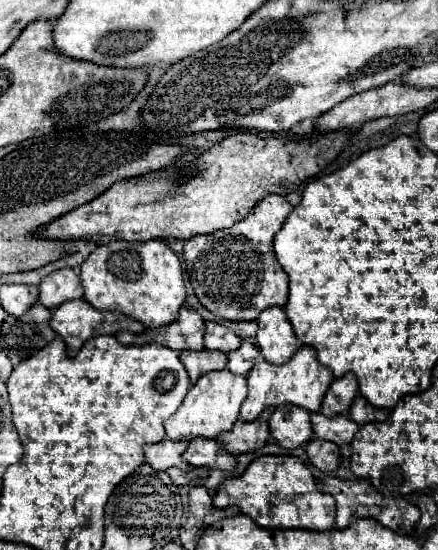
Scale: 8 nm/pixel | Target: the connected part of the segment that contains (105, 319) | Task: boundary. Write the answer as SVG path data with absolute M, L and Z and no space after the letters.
M84 298L70 300L68 304L60 304L60 308L54 310L50 324L66 342L68 356L76 356L82 344L90 338L102 334L114 336L120 330L128 330L134 334L144 330L144 326L136 322L132 316L120 312L96 310Z

